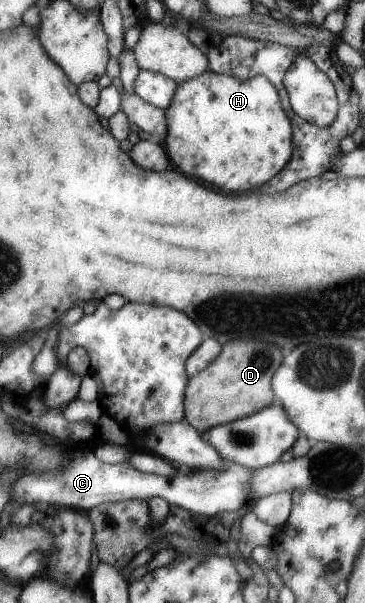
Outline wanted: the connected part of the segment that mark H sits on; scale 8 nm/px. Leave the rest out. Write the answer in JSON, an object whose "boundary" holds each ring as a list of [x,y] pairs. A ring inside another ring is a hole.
{"boundary":[[[209,69],[177,84],[172,105],[165,109],[168,135],[163,146],[172,166],[184,175],[220,187],[226,193],[252,191],[272,179],[293,155],[293,122],[281,103],[277,87],[266,76],[239,80]]]}

